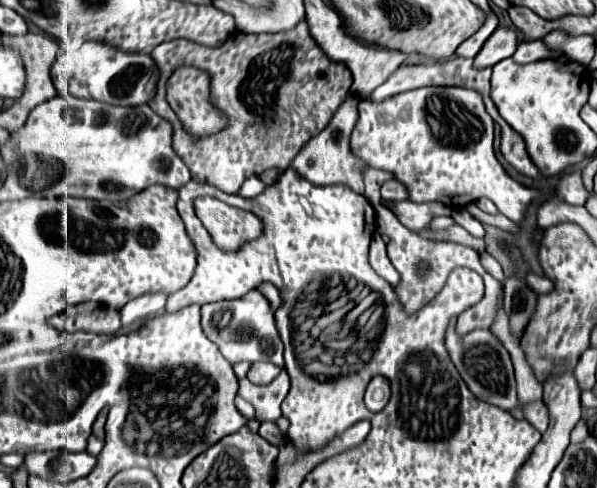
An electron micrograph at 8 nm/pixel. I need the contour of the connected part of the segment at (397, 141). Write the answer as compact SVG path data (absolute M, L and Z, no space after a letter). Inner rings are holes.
M464 87L414 89L402 95L394 95L392 99L386 99L382 103L360 101L358 114L358 123L354 127L350 141L354 155L362 155L362 159L374 169L386 169L394 173L394 177L404 183L410 199L414 202L439 201L454 209L454 207L466 207L471 202L486 197L494 201L494 205L502 215L506 215L514 223L522 223L526 219L530 205L542 199L542 191L524 187L522 183L514 181L496 159L494 121L486 113L482 95L478 95L474 89L464 89Z

